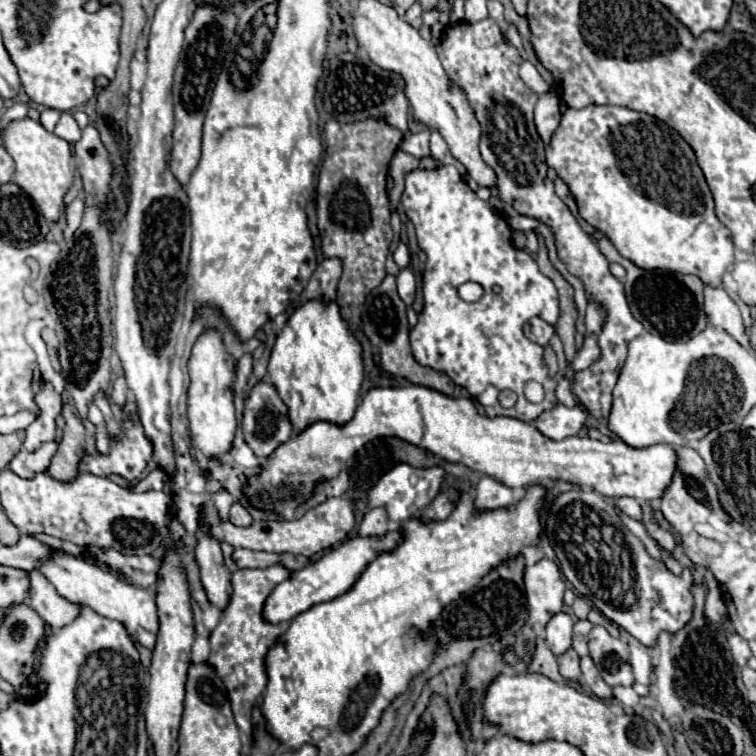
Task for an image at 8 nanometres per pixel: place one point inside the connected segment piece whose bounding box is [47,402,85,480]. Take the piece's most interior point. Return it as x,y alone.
63,466

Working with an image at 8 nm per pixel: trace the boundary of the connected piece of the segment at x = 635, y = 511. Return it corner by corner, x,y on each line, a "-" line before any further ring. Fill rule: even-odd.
617,498
615,500
615,506
623,512
623,514
627,514
627,516
631,516
633,520
641,520
641,506
639,506
639,502
635,500
635,498

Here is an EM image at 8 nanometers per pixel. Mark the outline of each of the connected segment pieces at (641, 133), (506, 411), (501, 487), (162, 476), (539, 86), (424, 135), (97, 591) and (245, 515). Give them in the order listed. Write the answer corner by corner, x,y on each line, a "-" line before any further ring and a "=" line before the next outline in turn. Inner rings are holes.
587,106
587,108
581,108
581,110
567,108
567,112
561,118
561,124
559,124
557,132
553,134
553,138
551,138
549,146
547,146
547,166
553,168
557,172
557,176
569,186
571,194
577,200
579,216
585,218
595,230
605,234
613,242
613,246
619,250
619,254
623,258
631,260
633,264
637,264
639,268
645,268
645,270
665,270
665,272
695,274
709,286
721,286
723,272
733,264
731,232
715,216
713,196
711,196
711,192
707,188
707,182
703,178
701,168
697,166
697,160
695,160
695,154
693,154
691,146
677,132
673,132
665,122
661,122
661,128
659,128
659,122
653,116
641,114
641,112
633,112
629,108
619,108
619,106
=
437,166
435,170
413,170
405,178
405,190
401,196
401,202
405,206
405,214
415,224
417,242
419,248
427,254
425,270
423,270
423,298
425,308
419,314
417,326
411,330
411,350
415,360
421,366
429,366
437,372
447,374
455,384
463,386
471,398
485,410
487,416
509,416
523,422
535,422
537,416
545,410
551,410
557,404
555,388
557,382
567,372
567,360
563,354
563,344
559,336
555,334
549,340
549,346
557,354
559,360
559,372
555,378
547,376
547,368
543,364
543,346
531,342
523,334
523,326
529,318
539,316
551,326
557,324
559,318
559,298
557,288
553,282
539,272
537,262
527,250
521,250
511,240
511,228
503,220
501,214
493,212
489,202
477,198
477,194
467,186
467,182
461,178
455,166
-
463,282
479,282
485,290
483,298
479,302
465,302
459,298
457,288
-
529,380
535,380
543,386
545,398
539,404
533,404
525,398
523,388
-
509,388
519,398
513,408
503,408
497,400
497,394
=
483,476
481,482
477,484
475,490
475,508
477,510
499,510
499,508
507,508
513,504
513,490
507,488
505,484
=
155,468
153,472
149,472
149,476
145,480
141,480
137,486
133,486
133,490
137,492
147,492
147,490
163,490
165,488
165,480
169,480
167,472
163,472
163,468
=
523,60
521,62
521,78
523,78
523,82
533,90
533,92
537,92
537,94
545,94
547,90
549,90
549,86
545,84
545,80
541,78
541,74
537,72
537,68
529,62
529,60
=
423,130
423,132
407,136
401,142
401,150
411,154
411,156
415,156
417,160
427,158
429,156
429,134
431,134
431,130
=
51,550
49,558
43,560
37,566
37,570
55,586
55,590
65,600
75,604
87,604
103,618
121,622
127,628
127,632
133,636
133,640
137,640
145,648
153,648
153,642
157,640
157,632
159,632
159,616
157,616
157,604
153,592
139,588
127,580
121,580
115,574
89,564
83,558
75,558
59,550
=
235,502
235,504
231,506
229,520
231,520
233,524
237,524
237,526
249,526
249,524
253,522
253,518
251,518
249,510
247,510
247,508
245,508
241,502

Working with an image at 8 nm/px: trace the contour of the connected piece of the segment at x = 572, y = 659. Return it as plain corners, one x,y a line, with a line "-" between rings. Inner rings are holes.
569,648
569,652
565,652
565,656
561,656
559,660
559,672
565,680
579,680
581,678
581,670
579,670
579,656
575,654
573,648

